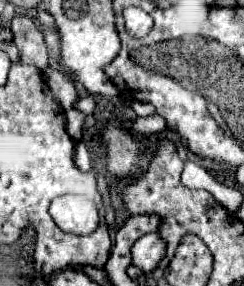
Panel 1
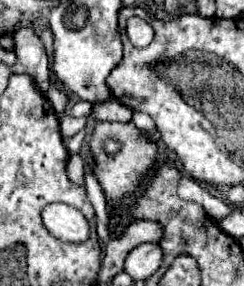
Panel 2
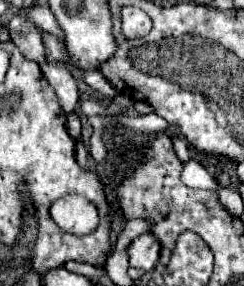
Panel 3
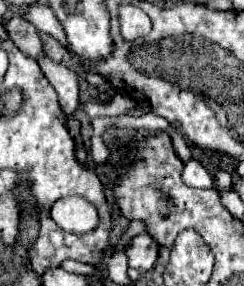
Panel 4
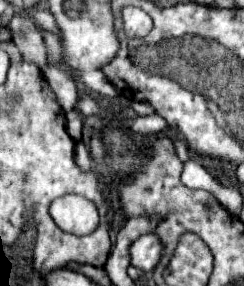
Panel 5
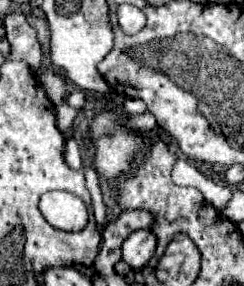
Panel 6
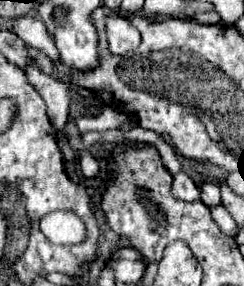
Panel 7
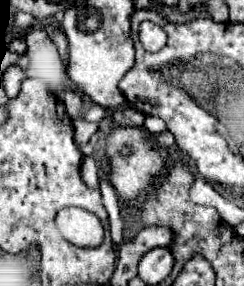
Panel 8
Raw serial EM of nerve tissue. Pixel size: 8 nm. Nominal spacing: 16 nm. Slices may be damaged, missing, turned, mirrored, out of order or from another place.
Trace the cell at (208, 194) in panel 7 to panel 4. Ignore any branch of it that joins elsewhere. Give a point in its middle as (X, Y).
(223, 180)

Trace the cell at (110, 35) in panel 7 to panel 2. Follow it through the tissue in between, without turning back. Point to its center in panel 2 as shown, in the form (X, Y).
(140, 33)

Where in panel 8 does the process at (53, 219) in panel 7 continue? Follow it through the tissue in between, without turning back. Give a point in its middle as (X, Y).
(81, 228)

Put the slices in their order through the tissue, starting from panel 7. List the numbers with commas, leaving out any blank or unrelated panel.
7, 4, 3, 5, 1, 6, 8, 2

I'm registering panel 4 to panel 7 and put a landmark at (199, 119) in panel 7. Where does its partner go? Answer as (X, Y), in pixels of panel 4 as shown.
(210, 105)

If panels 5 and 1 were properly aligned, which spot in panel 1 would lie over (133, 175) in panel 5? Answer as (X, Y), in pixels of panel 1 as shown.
(133, 175)

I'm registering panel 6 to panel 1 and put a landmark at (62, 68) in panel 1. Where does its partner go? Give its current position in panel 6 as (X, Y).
(54, 64)

